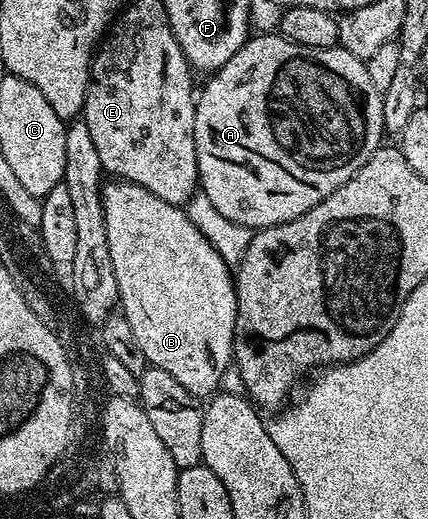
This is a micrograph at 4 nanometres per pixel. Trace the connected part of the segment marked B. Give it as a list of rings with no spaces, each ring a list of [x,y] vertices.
[[[123,180],[105,181],[104,192],[104,211],[106,212],[106,240],[110,244],[110,264],[114,268],[114,280],[118,280],[118,292],[120,300],[119,309],[122,311],[124,319],[130,324],[130,329],[134,331],[134,340],[138,340],[138,348],[142,348],[144,361],[148,366],[157,366],[162,368],[162,372],[170,372],[186,392],[196,395],[197,399],[204,400],[212,396],[221,389],[224,374],[233,365],[232,341],[236,335],[236,283],[234,281],[233,271],[227,262],[218,256],[218,252],[198,232],[198,228],[188,219],[187,213],[181,207],[174,204],[166,204],[166,200],[158,200],[154,192],[142,188],[133,182]]]

